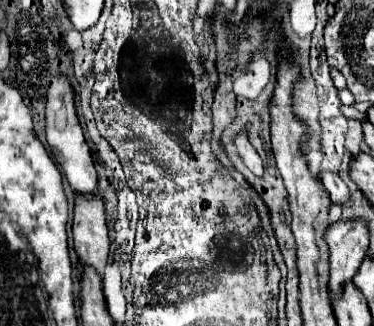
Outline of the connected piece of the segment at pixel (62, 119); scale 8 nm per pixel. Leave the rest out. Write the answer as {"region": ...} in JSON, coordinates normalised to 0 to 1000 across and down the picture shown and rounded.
{"region":[[[142,239],[126,276],[126,436],[147,497],[168,515],[190,577],[211,595],[249,595],[259,601],[259,528],[238,472],[238,448],[222,423],[217,380],[206,368],[190,258],[174,239]]]}

